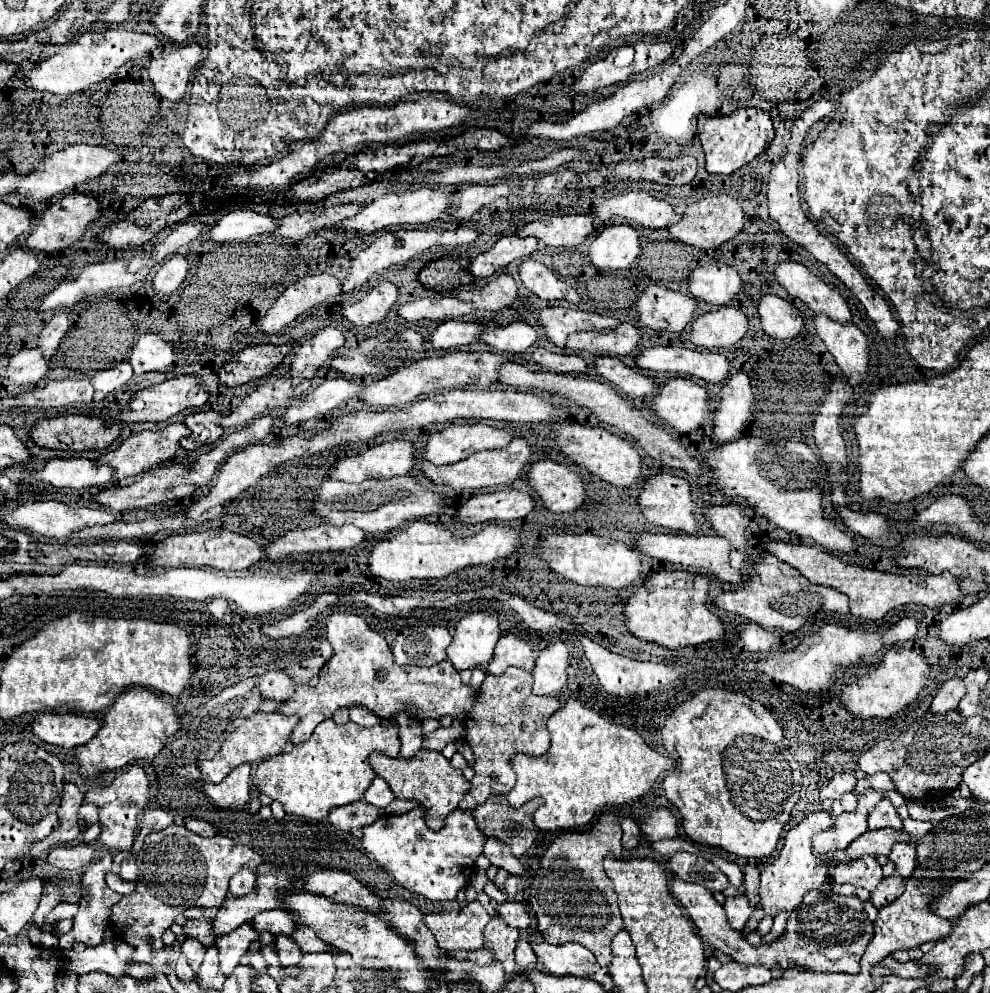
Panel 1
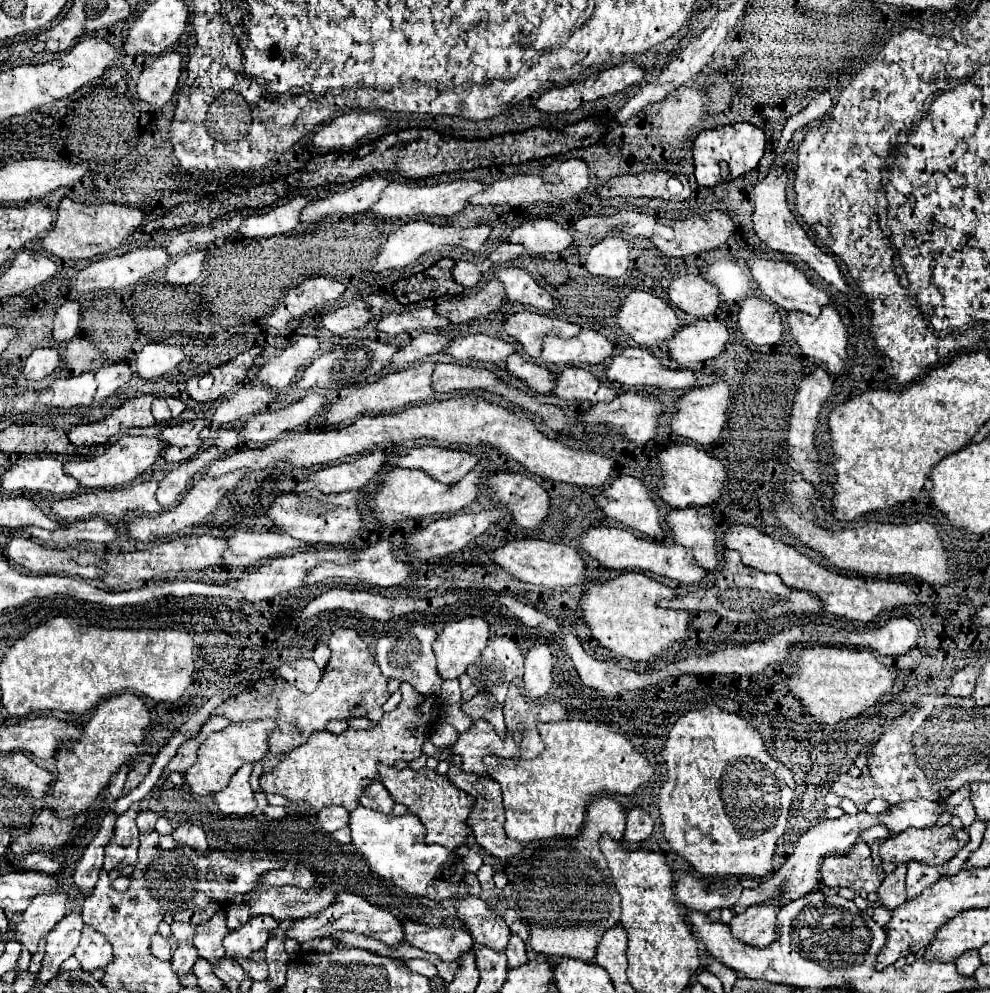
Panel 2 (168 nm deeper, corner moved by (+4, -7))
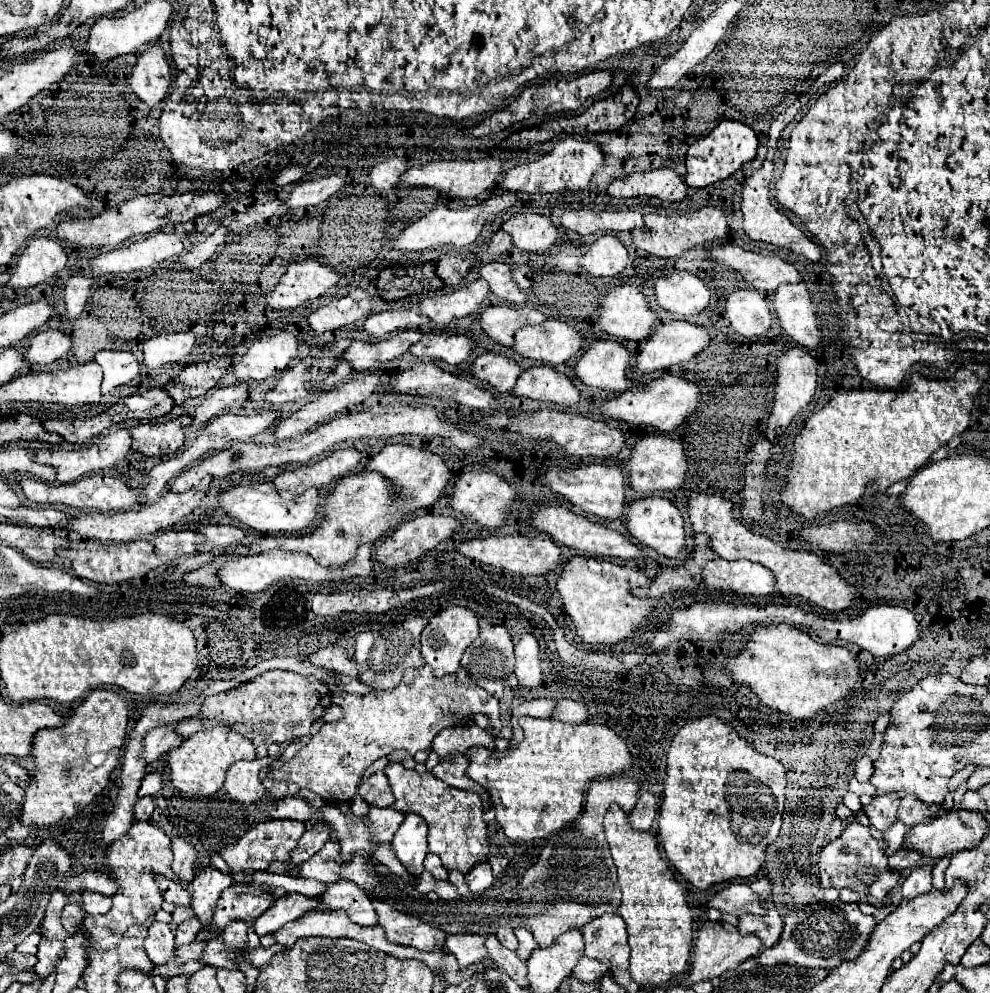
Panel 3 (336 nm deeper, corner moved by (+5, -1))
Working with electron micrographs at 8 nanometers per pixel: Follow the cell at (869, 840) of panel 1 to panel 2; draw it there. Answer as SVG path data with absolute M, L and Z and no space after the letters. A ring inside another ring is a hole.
M950 824L930 826L930 828L924 828L924 830L910 828L906 832L898 834L898 836L886 838L886 842L880 846L880 858L884 862L894 862L894 864L904 864L904 862L916 860L916 862L940 866L940 864L946 864L960 848L964 848L968 844L968 840L970 840L970 836L964 828L954 828Z

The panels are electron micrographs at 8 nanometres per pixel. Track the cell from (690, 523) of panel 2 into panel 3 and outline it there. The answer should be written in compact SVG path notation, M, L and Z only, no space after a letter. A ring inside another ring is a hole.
M649 496L643 500L635 500L629 504L627 510L627 528L629 532L645 546L657 550L663 556L669 558L685 558L689 554L687 550L687 532L685 532L685 520L681 516L681 512L677 510L677 506L667 500L667 498L659 498L659 496Z

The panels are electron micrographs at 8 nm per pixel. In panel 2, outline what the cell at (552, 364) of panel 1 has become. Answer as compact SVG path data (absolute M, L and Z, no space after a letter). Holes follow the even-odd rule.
M512 354L506 360L506 370L522 380L530 390L534 390L536 394L546 394L548 388L554 388L554 374L530 360L524 360L524 356L520 354Z

